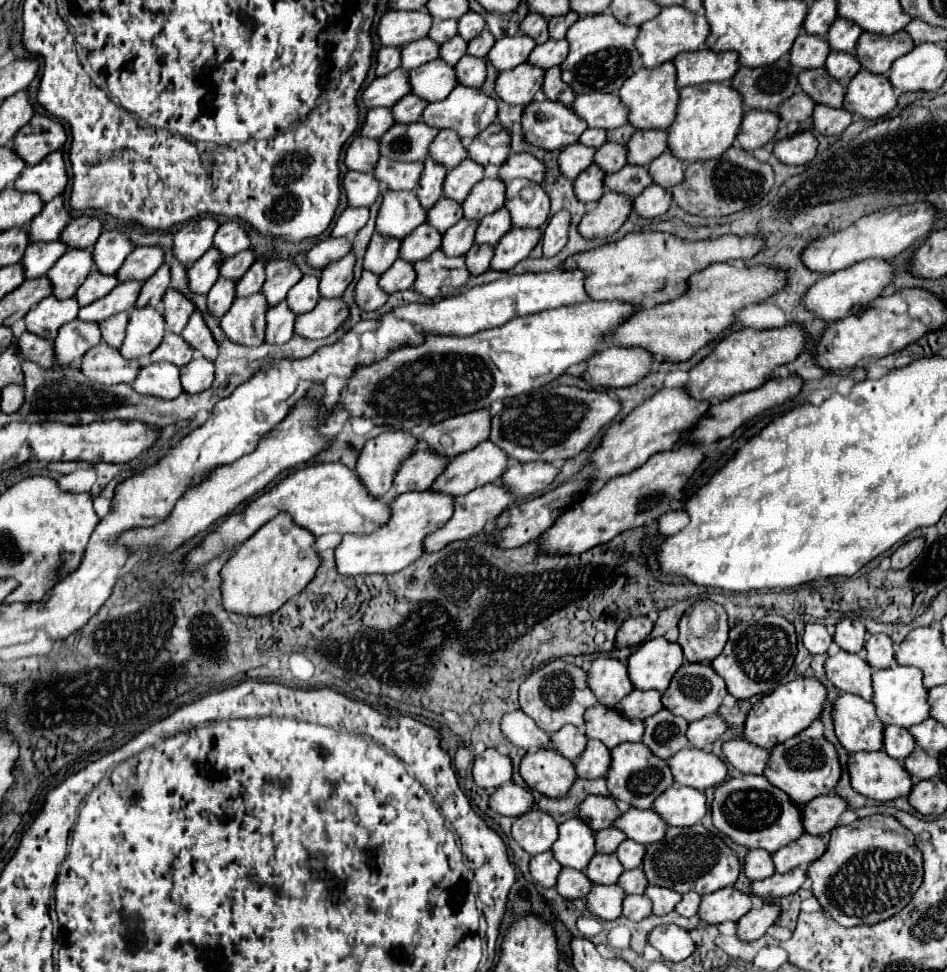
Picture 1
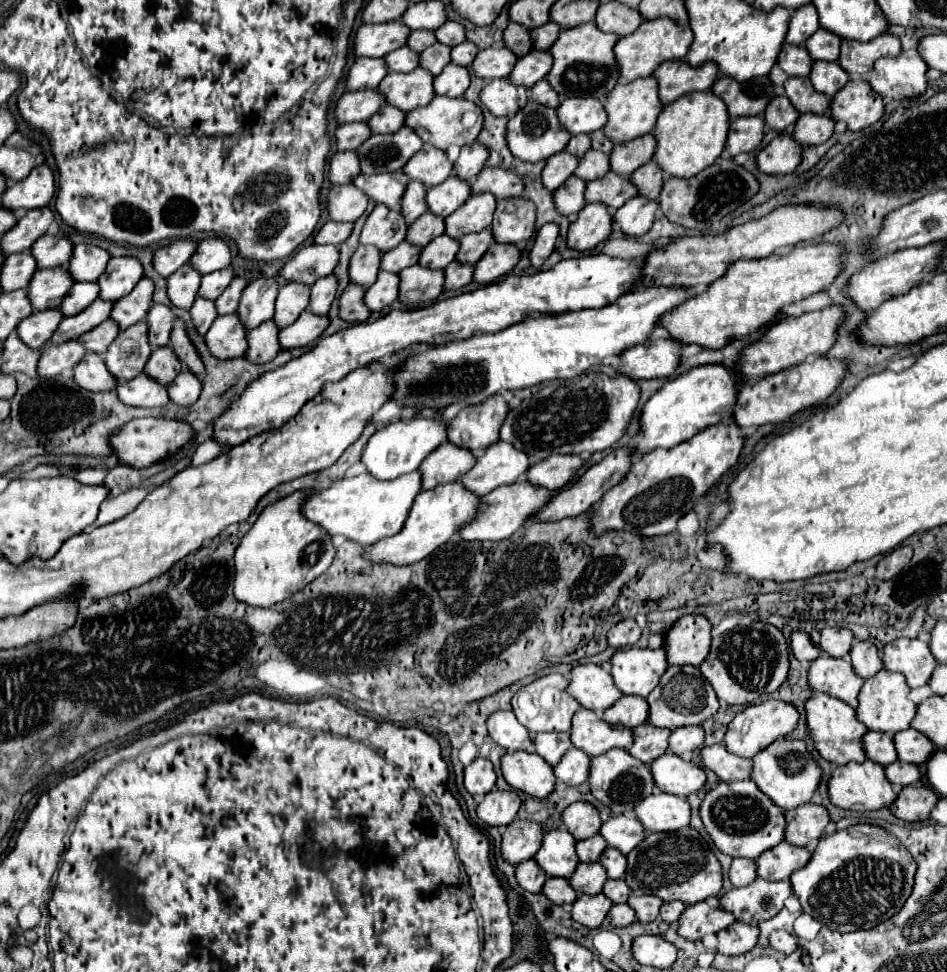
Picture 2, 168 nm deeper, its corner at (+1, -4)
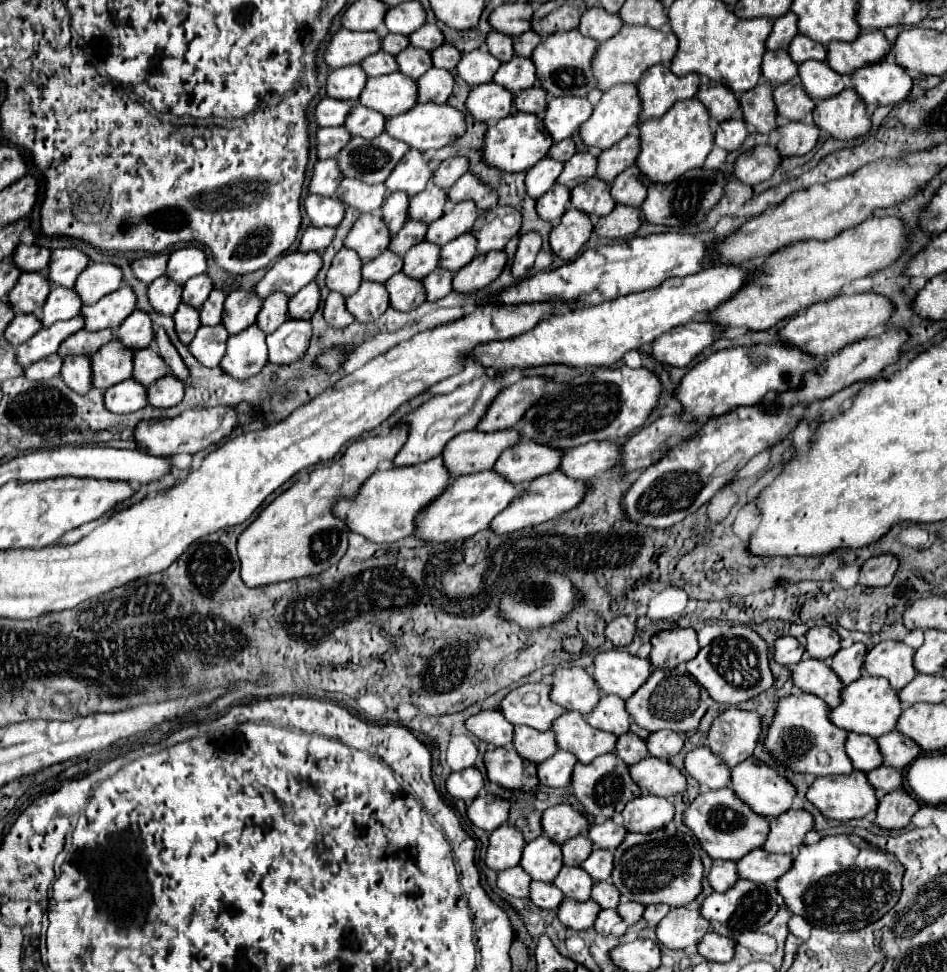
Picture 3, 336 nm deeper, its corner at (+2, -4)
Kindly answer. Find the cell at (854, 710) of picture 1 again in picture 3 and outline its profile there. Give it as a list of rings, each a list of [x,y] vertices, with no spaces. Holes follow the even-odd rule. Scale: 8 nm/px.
[[[797,693],[779,699],[775,705],[773,721],[767,727],[765,751],[775,759],[777,767],[783,767],[791,773],[803,775],[847,775],[853,771],[853,765],[845,753],[847,731],[835,727],[829,721],[829,707],[811,693]]]

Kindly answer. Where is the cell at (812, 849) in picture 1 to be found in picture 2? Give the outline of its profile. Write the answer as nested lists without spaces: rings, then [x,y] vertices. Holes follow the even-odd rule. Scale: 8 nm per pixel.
[[[780,843],[774,849],[762,853],[756,859],[758,865],[758,877],[768,881],[780,881],[788,879],[794,871],[804,867],[810,859],[810,851],[804,847],[792,847],[790,843]]]

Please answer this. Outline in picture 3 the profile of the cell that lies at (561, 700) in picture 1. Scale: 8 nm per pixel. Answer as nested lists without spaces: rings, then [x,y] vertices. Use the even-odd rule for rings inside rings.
[[[525,683],[507,693],[499,711],[513,725],[529,725],[537,731],[547,731],[551,729],[551,723],[565,713],[563,707],[549,699],[549,691],[549,685]]]

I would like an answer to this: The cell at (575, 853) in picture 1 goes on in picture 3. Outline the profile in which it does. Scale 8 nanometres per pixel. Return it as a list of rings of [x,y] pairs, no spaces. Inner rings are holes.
[[[539,835],[537,839],[525,845],[519,865],[523,867],[523,871],[529,873],[531,879],[551,883],[563,867],[561,847],[547,839],[547,835]]]

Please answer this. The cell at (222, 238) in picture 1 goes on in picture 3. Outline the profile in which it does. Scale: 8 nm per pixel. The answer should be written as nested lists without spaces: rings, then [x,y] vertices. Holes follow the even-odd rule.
[[[183,247],[169,255],[165,275],[171,281],[183,285],[187,279],[205,273],[205,269],[207,269],[205,253],[199,247]]]

